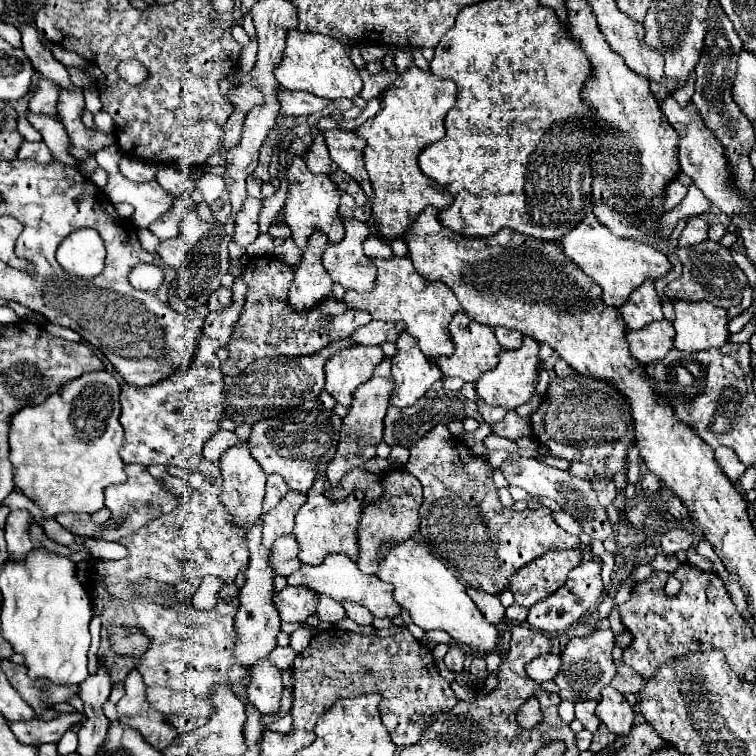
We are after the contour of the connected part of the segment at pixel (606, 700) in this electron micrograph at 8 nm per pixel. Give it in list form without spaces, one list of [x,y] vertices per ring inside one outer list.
[[[606,687],[602,691],[602,699],[596,707],[596,715],[612,733],[626,735],[626,733],[630,733],[630,729],[634,725],[636,713],[620,691],[616,691],[614,687]]]

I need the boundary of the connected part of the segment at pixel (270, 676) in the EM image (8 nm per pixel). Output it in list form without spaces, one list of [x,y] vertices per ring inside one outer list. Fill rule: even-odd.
[[[260,659],[252,669],[252,683],[246,689],[248,699],[260,713],[276,713],[280,709],[282,679],[280,669],[270,663],[270,659]]]

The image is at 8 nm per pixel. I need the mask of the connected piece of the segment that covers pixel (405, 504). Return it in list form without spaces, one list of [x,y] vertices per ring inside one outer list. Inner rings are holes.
[[[392,469],[382,477],[384,497],[366,505],[358,521],[358,569],[362,573],[374,575],[378,571],[378,551],[384,541],[402,541],[414,535],[420,525],[418,509],[422,503],[422,485],[406,469]]]

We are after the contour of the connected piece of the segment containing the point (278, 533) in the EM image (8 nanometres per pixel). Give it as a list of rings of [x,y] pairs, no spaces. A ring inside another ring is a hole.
[[[288,491],[286,497],[278,503],[276,509],[264,515],[264,527],[262,527],[262,543],[266,547],[272,547],[272,543],[292,533],[294,529],[294,517],[300,511],[300,507],[306,503],[306,493],[300,491]]]

